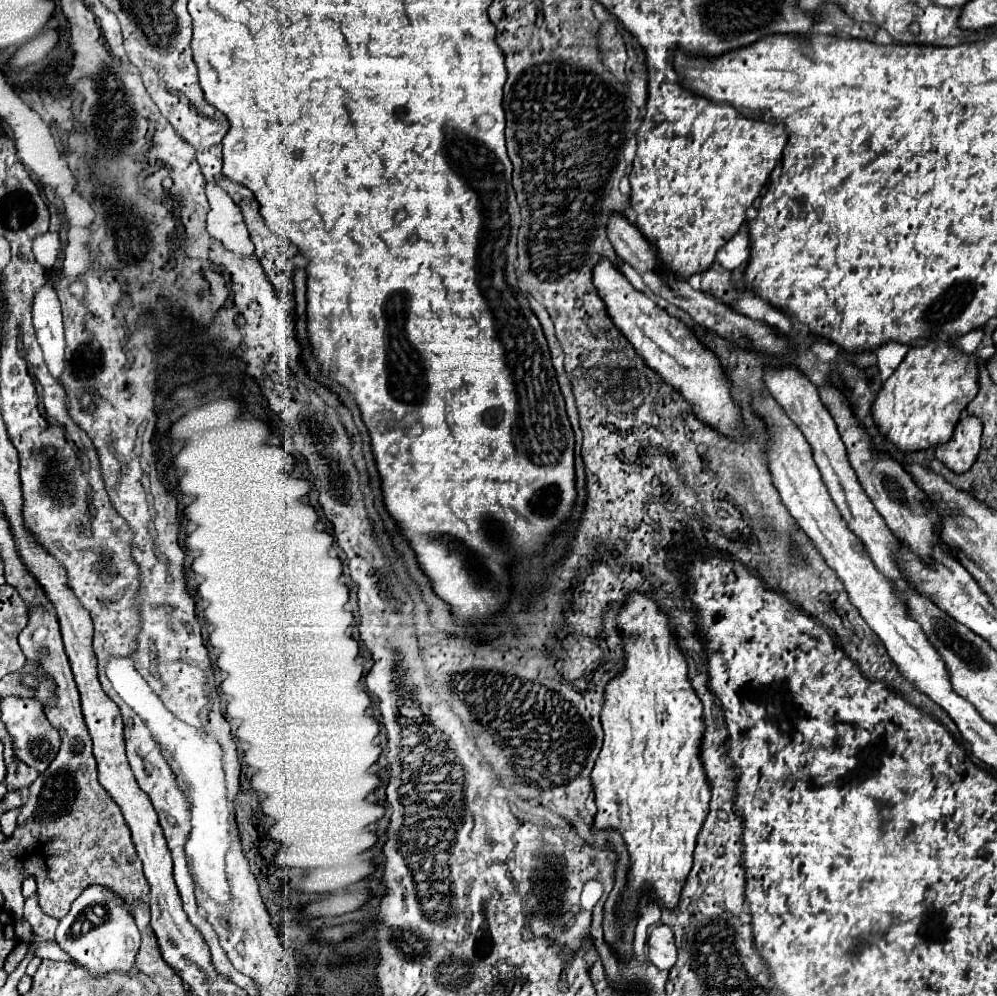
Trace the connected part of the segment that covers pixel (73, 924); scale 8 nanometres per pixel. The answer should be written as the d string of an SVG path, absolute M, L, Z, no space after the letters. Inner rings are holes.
M89 885L79 899L71 905L69 915L59 921L55 941L67 951L81 967L89 969L91 977L101 977L109 971L129 971L139 951L139 929L131 919L123 899L111 889L101 885ZM101 905L107 911L107 919L93 919L93 907Z

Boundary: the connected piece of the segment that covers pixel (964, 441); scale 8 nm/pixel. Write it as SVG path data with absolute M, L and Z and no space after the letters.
M963 417L955 427L953 437L935 449L935 457L957 475L969 471L979 453L981 427L977 417Z

